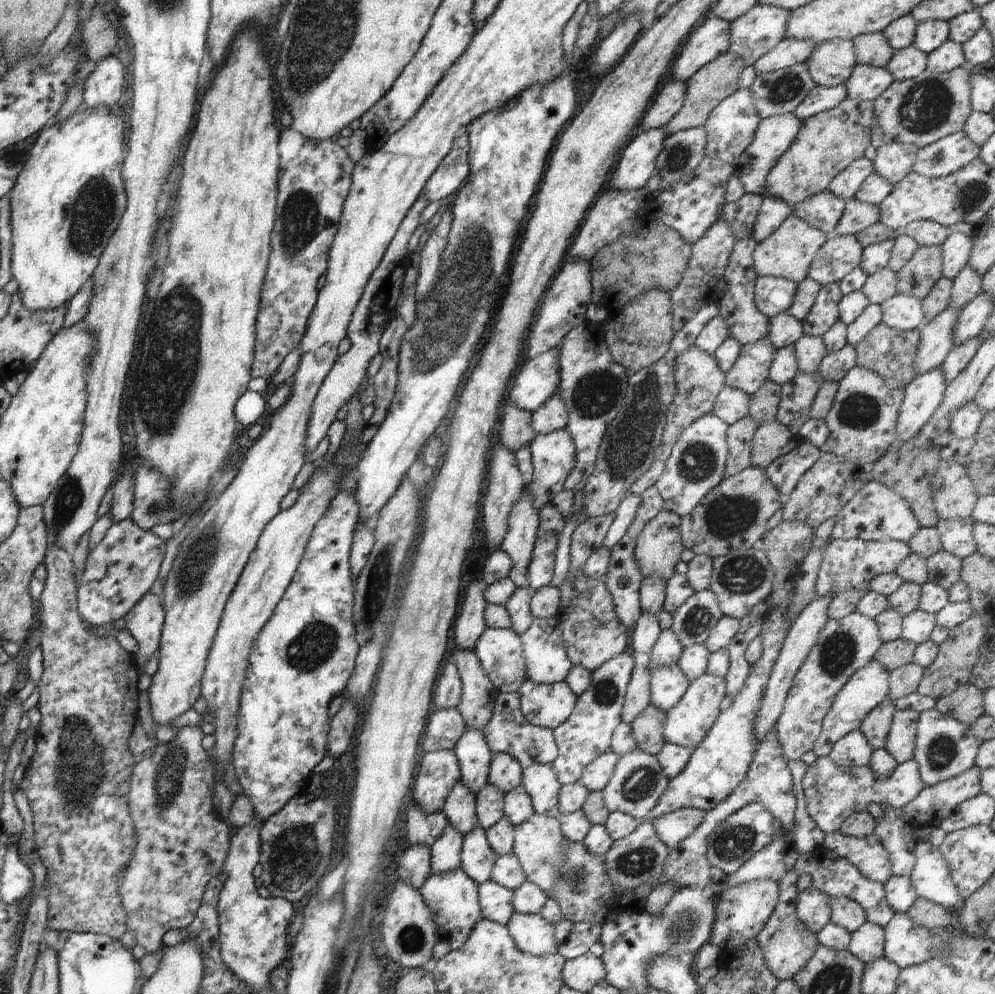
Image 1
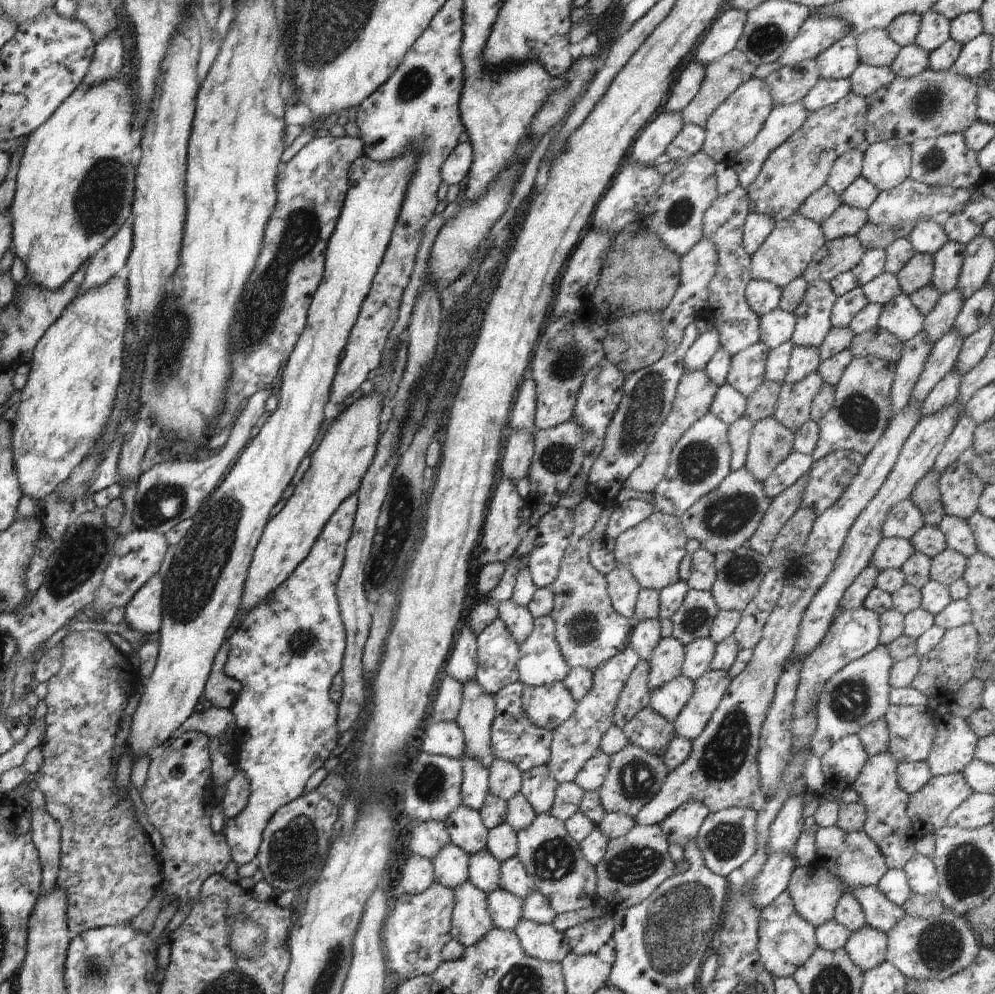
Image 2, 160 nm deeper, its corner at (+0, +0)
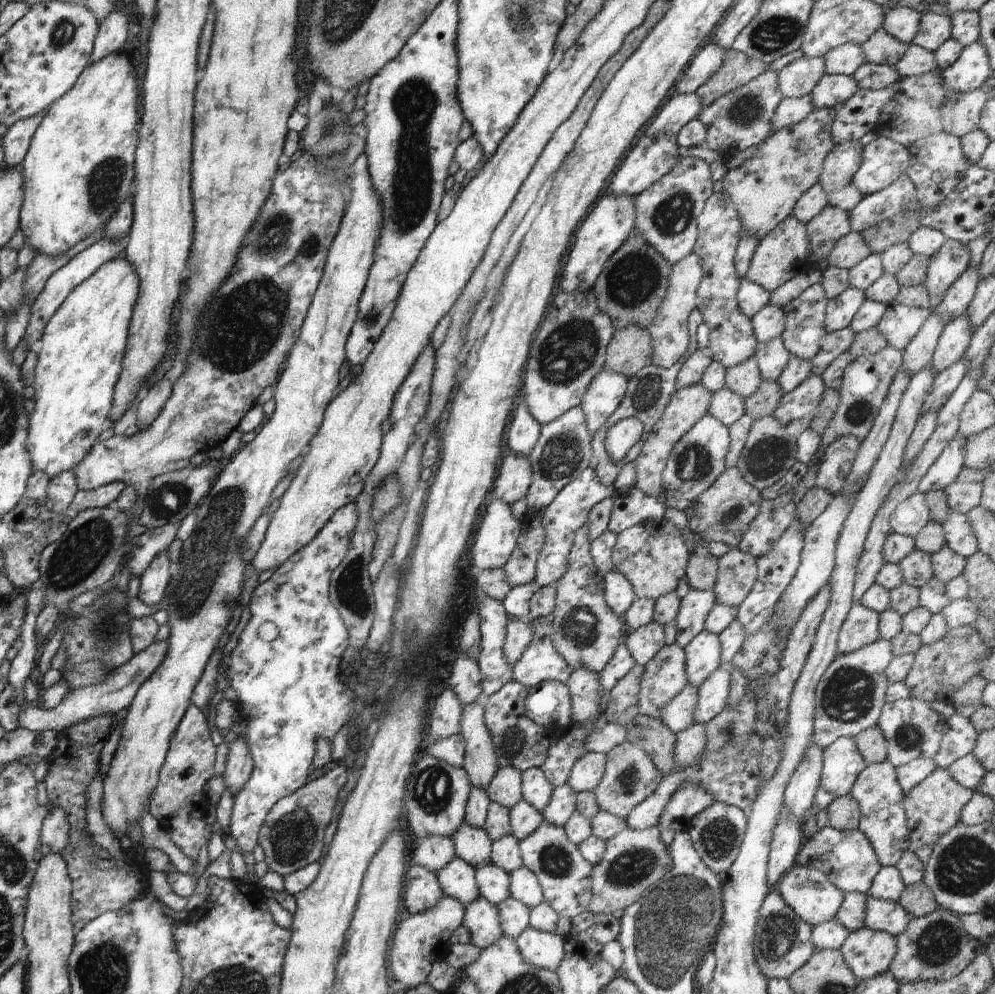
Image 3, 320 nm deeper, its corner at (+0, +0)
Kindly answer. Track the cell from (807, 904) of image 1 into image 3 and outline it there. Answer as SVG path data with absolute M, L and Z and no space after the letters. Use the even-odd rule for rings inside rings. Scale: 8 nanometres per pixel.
M795 865L792 870L785 872L779 882L775 884L774 890L782 895L786 904L804 922L812 926L834 919L844 898L844 893L836 888L835 884L832 884L821 870L800 865Z

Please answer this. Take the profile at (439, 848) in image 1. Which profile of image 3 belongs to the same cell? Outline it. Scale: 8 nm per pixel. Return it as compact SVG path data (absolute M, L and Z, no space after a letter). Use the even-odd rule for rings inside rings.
M454 856L435 875L443 894L458 900L464 908L481 896L475 877L475 868L461 858Z

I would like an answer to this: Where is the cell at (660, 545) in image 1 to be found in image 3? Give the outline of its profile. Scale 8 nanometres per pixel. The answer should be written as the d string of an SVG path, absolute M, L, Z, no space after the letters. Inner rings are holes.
M664 518L623 530L617 535L611 554L615 570L630 581L637 598L652 600L675 592L678 582L685 576L688 557L689 552L680 530Z

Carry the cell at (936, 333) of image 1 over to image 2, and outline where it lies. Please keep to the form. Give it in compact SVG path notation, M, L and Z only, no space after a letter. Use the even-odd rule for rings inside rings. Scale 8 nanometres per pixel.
M920 330L908 343L904 345L902 356L895 366L895 378L892 384L892 416L894 418L912 397L916 382L920 380L920 374L932 354L935 343L930 336Z

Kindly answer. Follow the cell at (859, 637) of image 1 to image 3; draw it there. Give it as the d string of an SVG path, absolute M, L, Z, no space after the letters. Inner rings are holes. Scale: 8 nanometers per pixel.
M859 602L852 605L839 630L837 655L854 652L880 639L879 622L879 614L874 610Z

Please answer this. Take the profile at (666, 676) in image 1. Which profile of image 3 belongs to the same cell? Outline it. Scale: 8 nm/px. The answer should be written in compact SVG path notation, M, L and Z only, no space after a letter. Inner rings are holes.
M687 685L664 707L661 720L674 733L686 730L692 723L697 709L699 692L694 685Z

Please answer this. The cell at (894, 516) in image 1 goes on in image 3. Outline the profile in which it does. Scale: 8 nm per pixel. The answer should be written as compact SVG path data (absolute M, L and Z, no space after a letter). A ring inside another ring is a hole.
M916 492L901 501L889 518L889 525L894 533L913 537L924 528L931 520L925 498L925 493Z

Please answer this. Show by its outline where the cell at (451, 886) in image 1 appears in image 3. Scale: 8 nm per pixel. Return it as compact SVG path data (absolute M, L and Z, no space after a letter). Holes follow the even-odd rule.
M482 896L473 900L465 908L462 925L469 930L469 942L482 950L492 946L504 936L500 926L498 907Z

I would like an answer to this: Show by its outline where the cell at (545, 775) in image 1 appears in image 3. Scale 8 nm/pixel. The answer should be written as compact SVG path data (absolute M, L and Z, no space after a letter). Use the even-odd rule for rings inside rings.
M532 767L521 772L522 798L542 812L550 802L553 786L546 780L541 767Z

